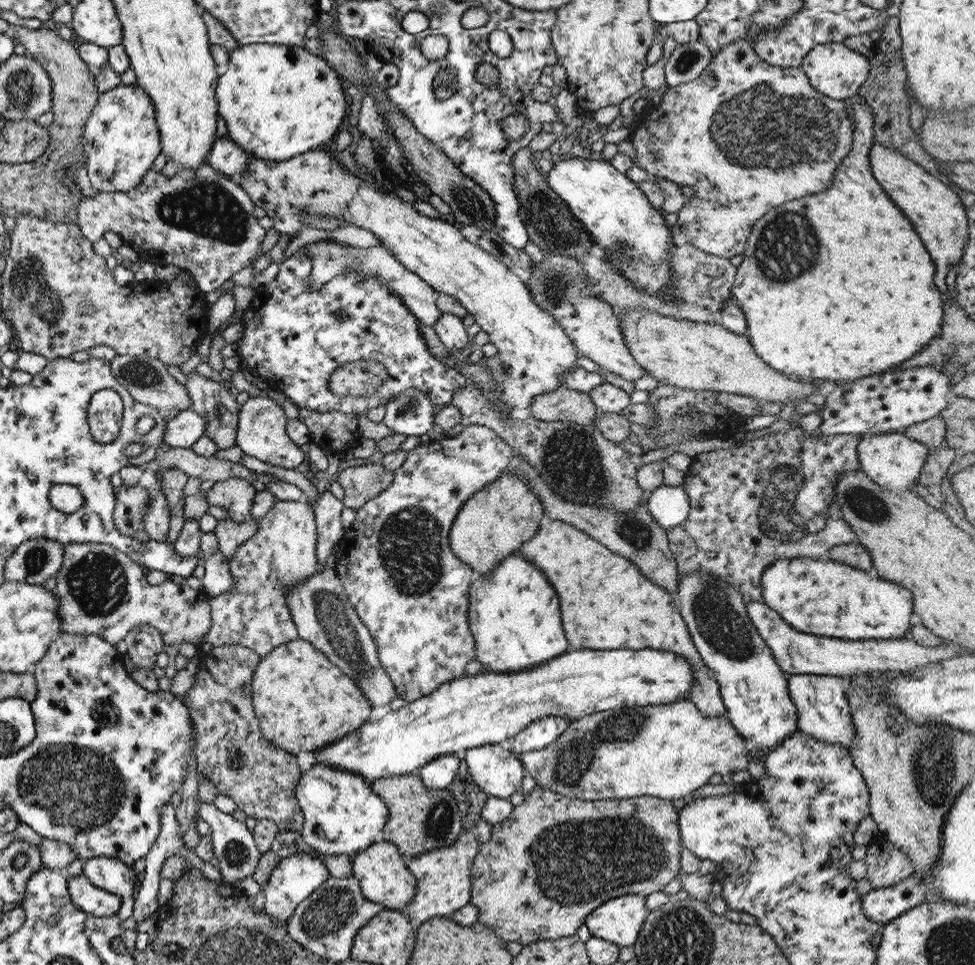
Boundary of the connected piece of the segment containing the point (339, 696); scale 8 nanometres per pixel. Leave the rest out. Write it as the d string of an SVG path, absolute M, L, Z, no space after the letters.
M299 638L260 657L251 676L250 700L259 720L260 736L289 755L325 749L365 723L371 709L349 677L343 676L312 644Z

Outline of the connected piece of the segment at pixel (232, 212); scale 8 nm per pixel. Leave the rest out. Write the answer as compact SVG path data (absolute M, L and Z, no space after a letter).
M207 162L199 168L181 168L170 178L161 174L161 170L149 169L139 184L127 193L94 192L93 196L82 196L76 205L76 224L83 237L91 243L99 239L105 232L117 234L124 243L137 246L143 252L151 254L151 262L155 264L171 264L180 270L188 271L203 293L217 290L237 271L249 266L249 261L261 256L261 242L265 230L259 226L252 216L254 205L247 194L233 180L215 172Z

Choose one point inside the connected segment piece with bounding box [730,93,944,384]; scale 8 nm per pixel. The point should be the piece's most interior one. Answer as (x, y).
(814, 285)

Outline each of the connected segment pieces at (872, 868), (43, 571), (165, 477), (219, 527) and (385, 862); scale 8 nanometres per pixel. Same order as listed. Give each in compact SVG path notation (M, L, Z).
M870 842L862 860L867 866L864 878L871 889L885 888L905 880L913 870L911 860L891 842Z
M35 537L23 541L7 557L3 566L3 580L23 582L27 584L42 584L43 580L54 576L63 560L62 544L45 537Z
M161 468L160 471L154 472L154 474L156 481L161 483L161 491L165 495L169 510L169 529L167 529L165 541L171 544L179 536L179 531L183 527L183 485L185 485L188 477L177 468Z
M228 519L216 520L213 533L218 541L217 550L229 560L234 557L235 548L247 538L252 537L256 531L257 524L253 519L245 522L233 522L233 520Z
M381 839L373 841L369 847L350 857L352 876L358 880L363 897L373 903L381 903L391 910L398 910L403 904L407 906L413 900L417 889L417 882L405 863L406 858L397 847Z

